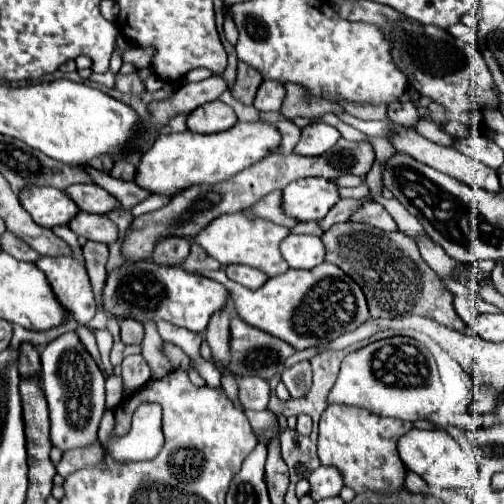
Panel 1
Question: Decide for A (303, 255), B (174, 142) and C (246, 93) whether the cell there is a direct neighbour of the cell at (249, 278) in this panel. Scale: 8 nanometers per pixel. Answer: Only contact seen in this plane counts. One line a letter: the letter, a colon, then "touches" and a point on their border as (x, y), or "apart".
A: apart
B: apart
C: apart

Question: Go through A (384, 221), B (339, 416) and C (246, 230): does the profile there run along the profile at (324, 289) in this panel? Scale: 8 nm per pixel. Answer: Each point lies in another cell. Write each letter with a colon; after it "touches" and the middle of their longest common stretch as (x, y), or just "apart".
A: apart
B: apart
C: touches (279, 274)

